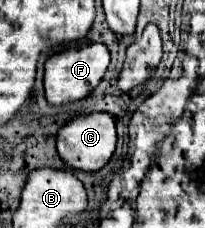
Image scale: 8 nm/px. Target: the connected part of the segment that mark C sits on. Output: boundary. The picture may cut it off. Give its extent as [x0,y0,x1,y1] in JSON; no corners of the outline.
[58,113,116,173]

